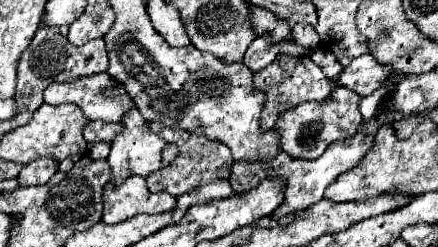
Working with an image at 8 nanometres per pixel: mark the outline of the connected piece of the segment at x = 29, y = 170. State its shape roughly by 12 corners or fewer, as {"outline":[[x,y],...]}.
{"outline":[[54,157],[24,165],[20,185],[44,185],[58,171]]}

